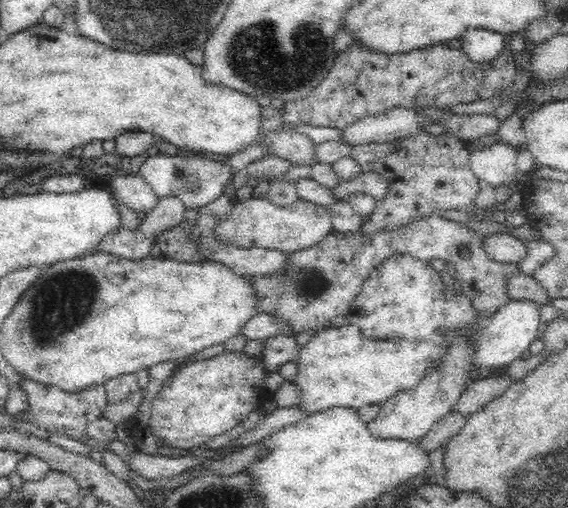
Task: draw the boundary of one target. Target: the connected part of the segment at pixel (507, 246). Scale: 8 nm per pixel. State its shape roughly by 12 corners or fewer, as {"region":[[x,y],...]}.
{"region":[[507,232],[483,237],[492,261],[513,263],[527,257],[527,241]]}

